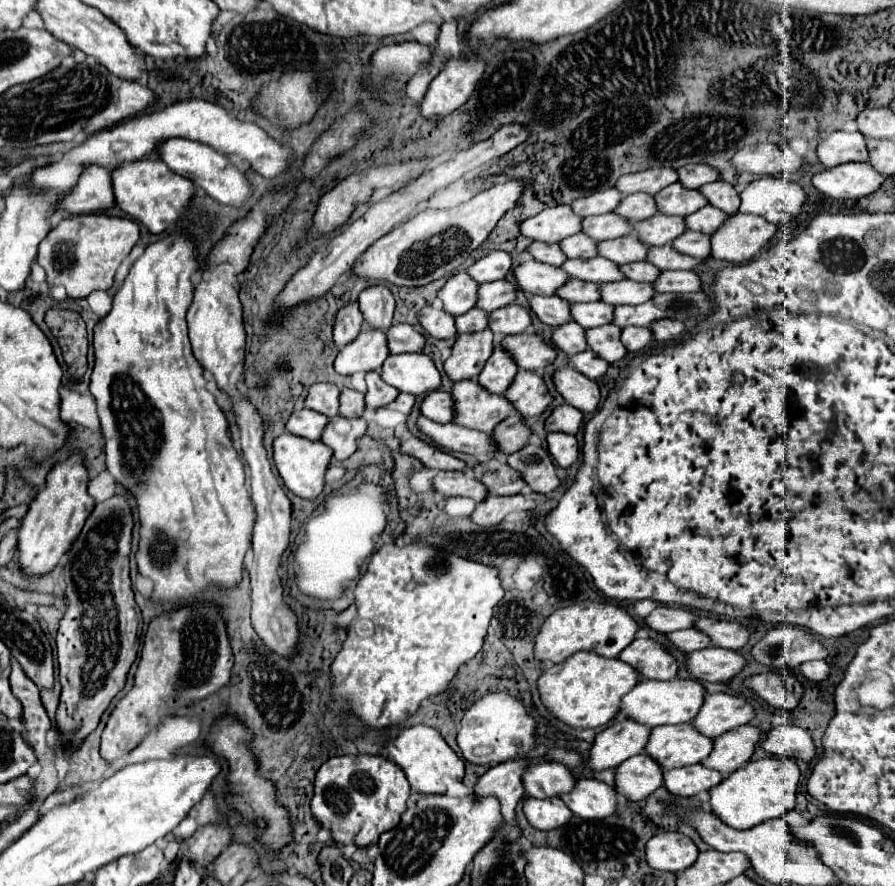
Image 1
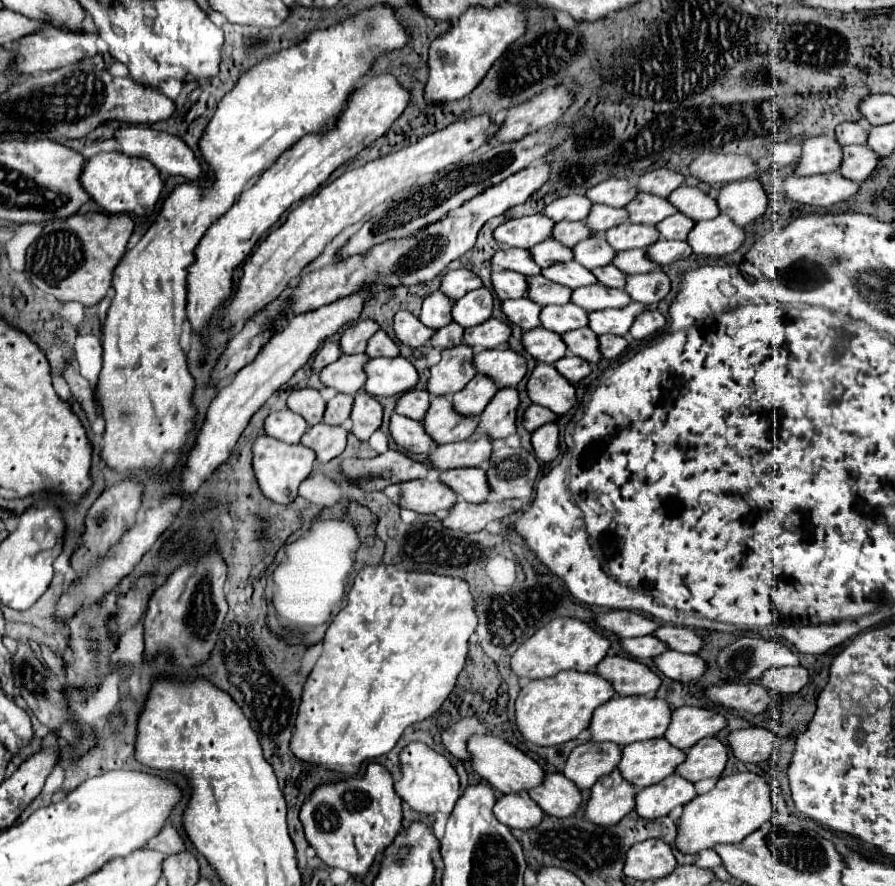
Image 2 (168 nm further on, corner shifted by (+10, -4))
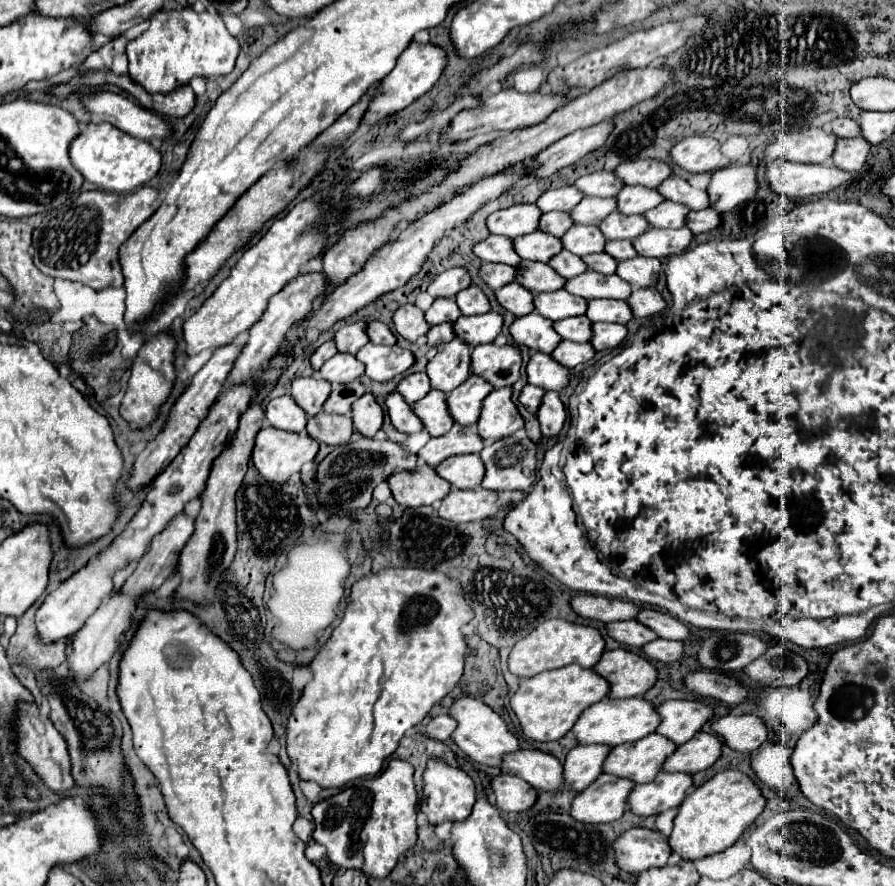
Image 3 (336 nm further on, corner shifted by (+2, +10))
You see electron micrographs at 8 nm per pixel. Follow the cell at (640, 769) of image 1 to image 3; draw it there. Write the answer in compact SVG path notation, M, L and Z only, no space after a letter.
M601 774L589 788L575 796L571 804L573 820L583 824L607 824L619 820L627 808L627 796L633 782Z

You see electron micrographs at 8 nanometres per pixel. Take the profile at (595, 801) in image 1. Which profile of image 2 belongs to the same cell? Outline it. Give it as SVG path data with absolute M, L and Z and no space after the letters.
M547 774L545 784L531 788L529 796L549 814L557 818L569 818L569 814L575 814L581 808L583 794L565 778L563 774Z

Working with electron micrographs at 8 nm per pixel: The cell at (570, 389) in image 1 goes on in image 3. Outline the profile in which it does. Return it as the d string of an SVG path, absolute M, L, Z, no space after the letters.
M535 352L531 356L525 372L527 372L527 382L543 390L559 392L569 384L569 370L543 352Z

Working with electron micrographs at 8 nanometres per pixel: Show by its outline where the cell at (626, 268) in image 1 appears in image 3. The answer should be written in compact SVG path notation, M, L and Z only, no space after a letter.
M601 252L601 254L589 254L583 258L583 262L587 264L587 270L593 270L593 272L601 272L601 274L615 274L615 268L617 268L617 260L613 260L607 252Z

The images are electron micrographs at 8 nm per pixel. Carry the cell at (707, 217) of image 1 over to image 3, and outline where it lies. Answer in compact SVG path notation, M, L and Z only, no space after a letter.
M661 202L659 206L651 208L643 216L647 218L649 226L653 228L681 228L685 226L685 216L689 208L677 202Z

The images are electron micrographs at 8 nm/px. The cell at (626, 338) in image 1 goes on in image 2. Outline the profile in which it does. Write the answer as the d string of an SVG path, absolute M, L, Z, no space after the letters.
M603 334L599 336L599 348L601 348L603 358L617 358L627 348L627 340L623 336Z

